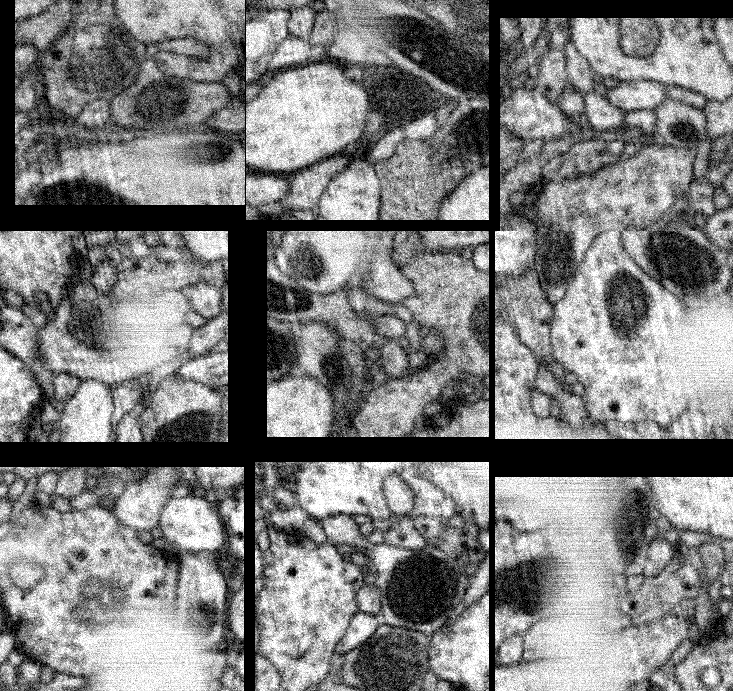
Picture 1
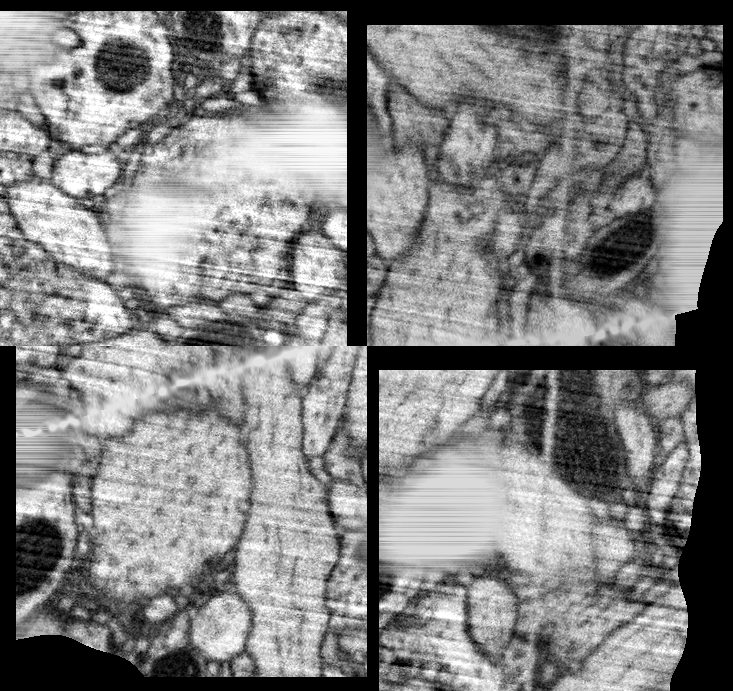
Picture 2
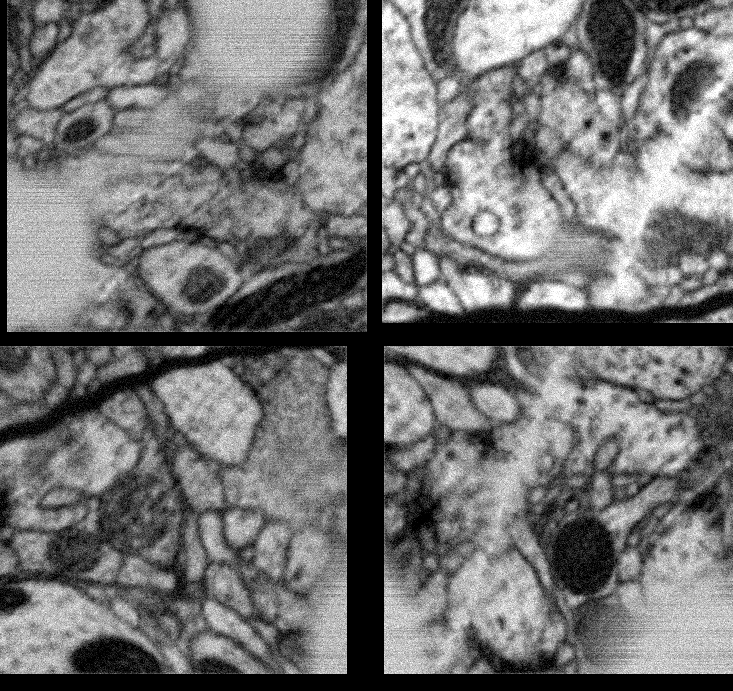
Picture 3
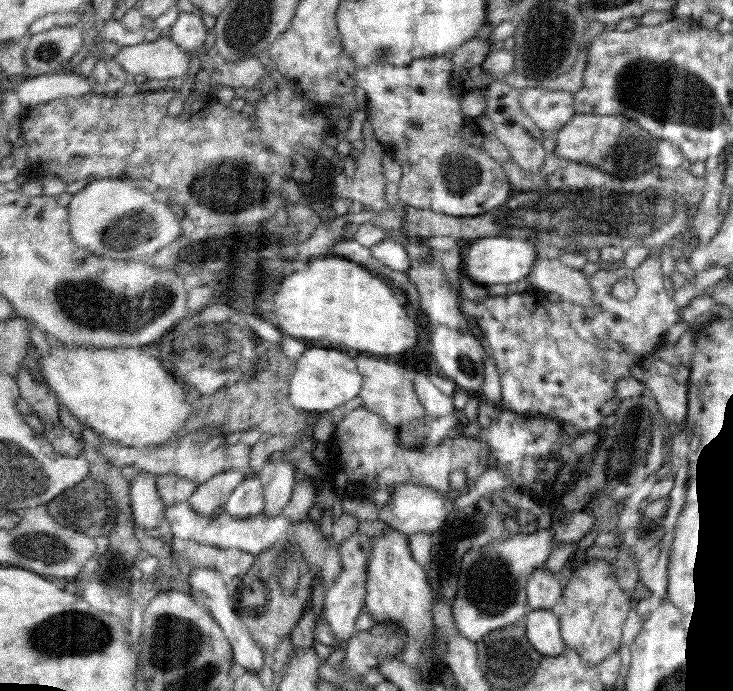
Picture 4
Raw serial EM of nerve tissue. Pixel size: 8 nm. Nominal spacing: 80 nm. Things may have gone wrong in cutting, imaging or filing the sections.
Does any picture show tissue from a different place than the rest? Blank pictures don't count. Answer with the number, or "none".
2

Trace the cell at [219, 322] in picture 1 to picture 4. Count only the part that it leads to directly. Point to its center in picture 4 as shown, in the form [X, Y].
[222, 560]

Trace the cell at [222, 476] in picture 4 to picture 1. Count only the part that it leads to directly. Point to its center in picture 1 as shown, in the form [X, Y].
[206, 300]

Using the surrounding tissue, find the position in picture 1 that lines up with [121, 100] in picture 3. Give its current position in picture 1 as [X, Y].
[643, 96]

